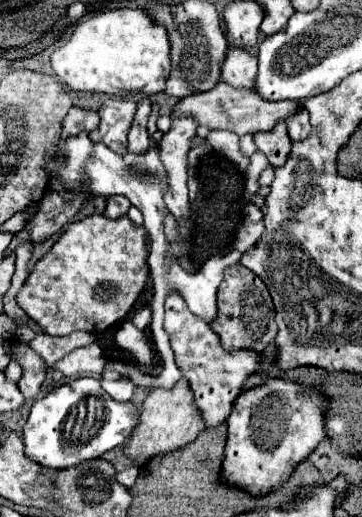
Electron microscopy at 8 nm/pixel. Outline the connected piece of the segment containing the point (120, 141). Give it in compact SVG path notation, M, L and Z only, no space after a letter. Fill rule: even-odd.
M107 99L101 109L101 125L91 131L93 141L103 141L117 153L127 153L127 133L135 115L135 101Z

